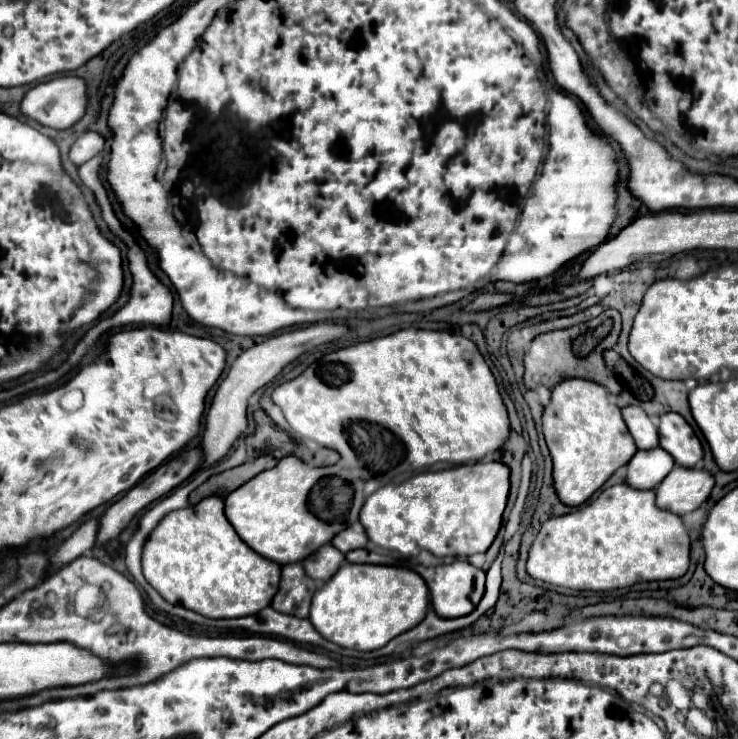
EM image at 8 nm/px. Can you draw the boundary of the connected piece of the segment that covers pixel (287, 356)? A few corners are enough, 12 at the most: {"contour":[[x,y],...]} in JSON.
{"contour":[[320,322],[268,336],[230,366],[208,410],[198,470],[248,426],[246,404],[300,354],[346,326]]}

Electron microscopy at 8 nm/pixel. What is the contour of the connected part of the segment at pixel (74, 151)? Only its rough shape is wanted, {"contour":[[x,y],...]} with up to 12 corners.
{"contour":[[84,132],[70,148],[70,162],[82,166],[104,148],[98,132]]}

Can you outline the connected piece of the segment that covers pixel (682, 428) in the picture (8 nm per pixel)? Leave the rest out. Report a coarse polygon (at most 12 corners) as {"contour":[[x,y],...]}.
{"contour":[[676,412],[660,418],[660,446],[686,468],[704,456],[694,428]]}

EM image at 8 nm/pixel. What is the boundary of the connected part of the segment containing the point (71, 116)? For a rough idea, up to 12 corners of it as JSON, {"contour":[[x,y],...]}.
{"contour":[[58,76],[26,92],[20,112],[66,130],[86,112],[86,84]]}

